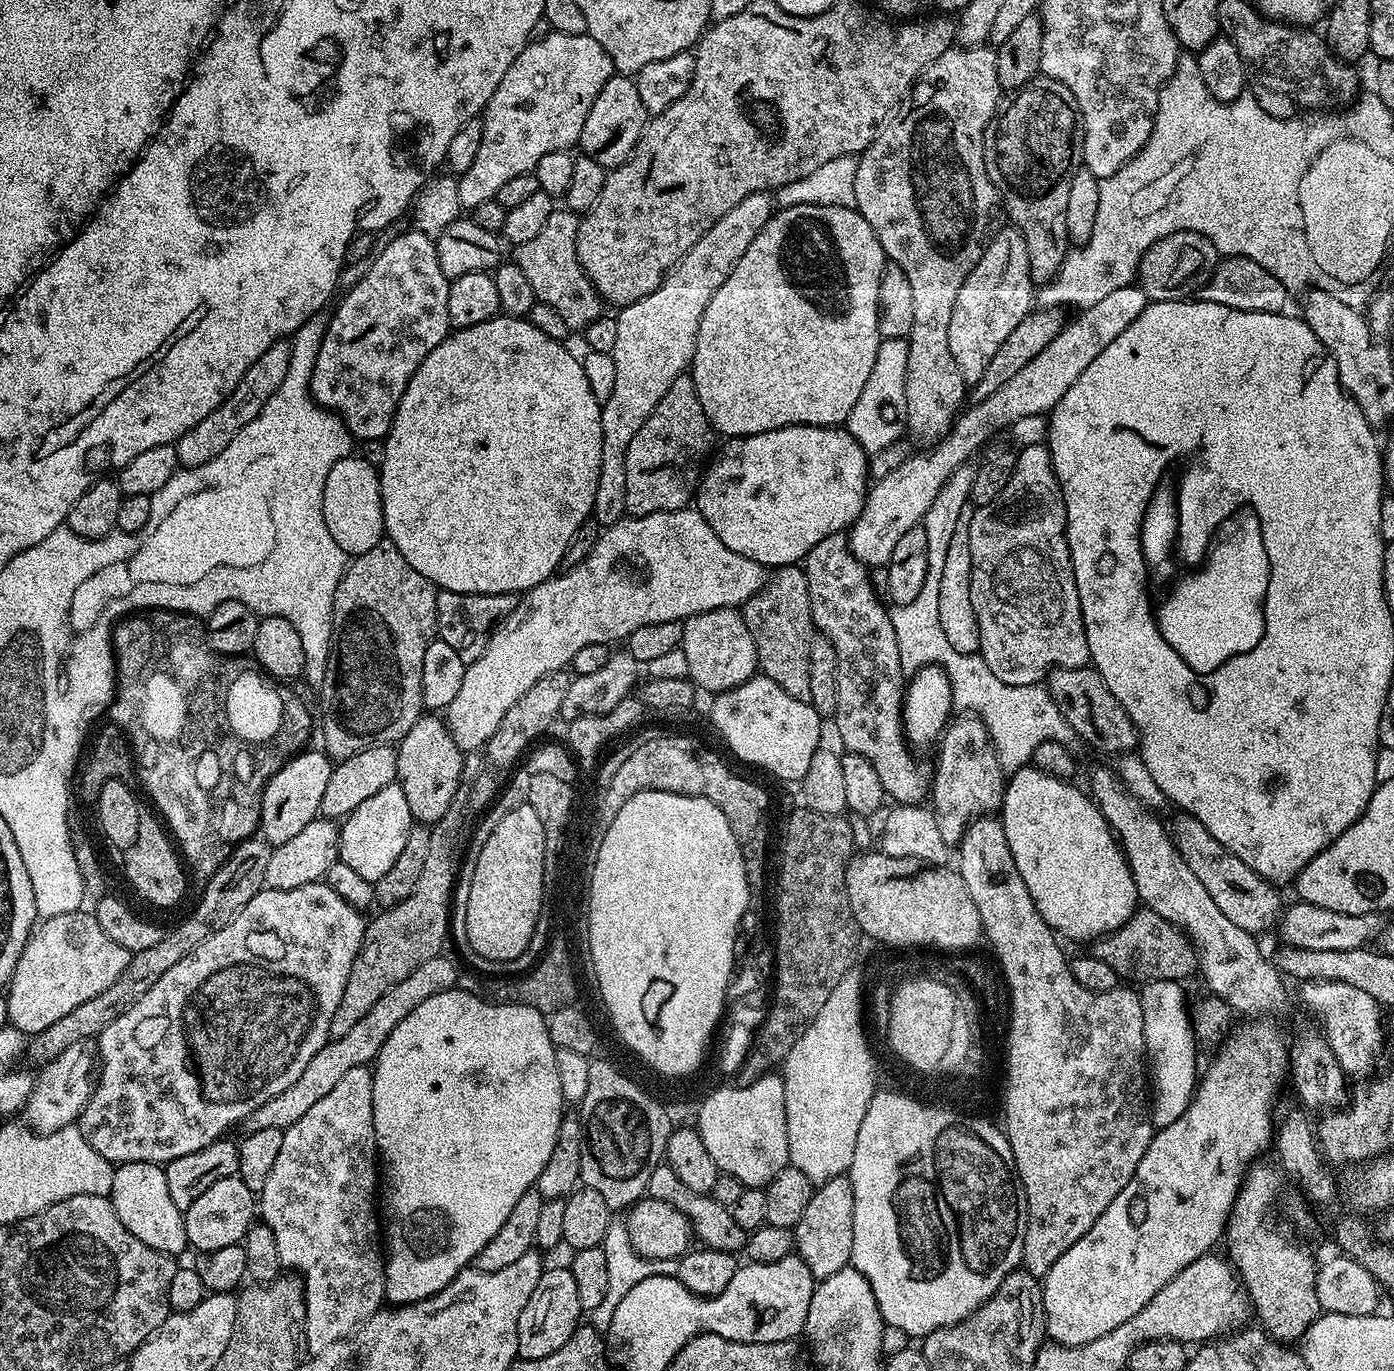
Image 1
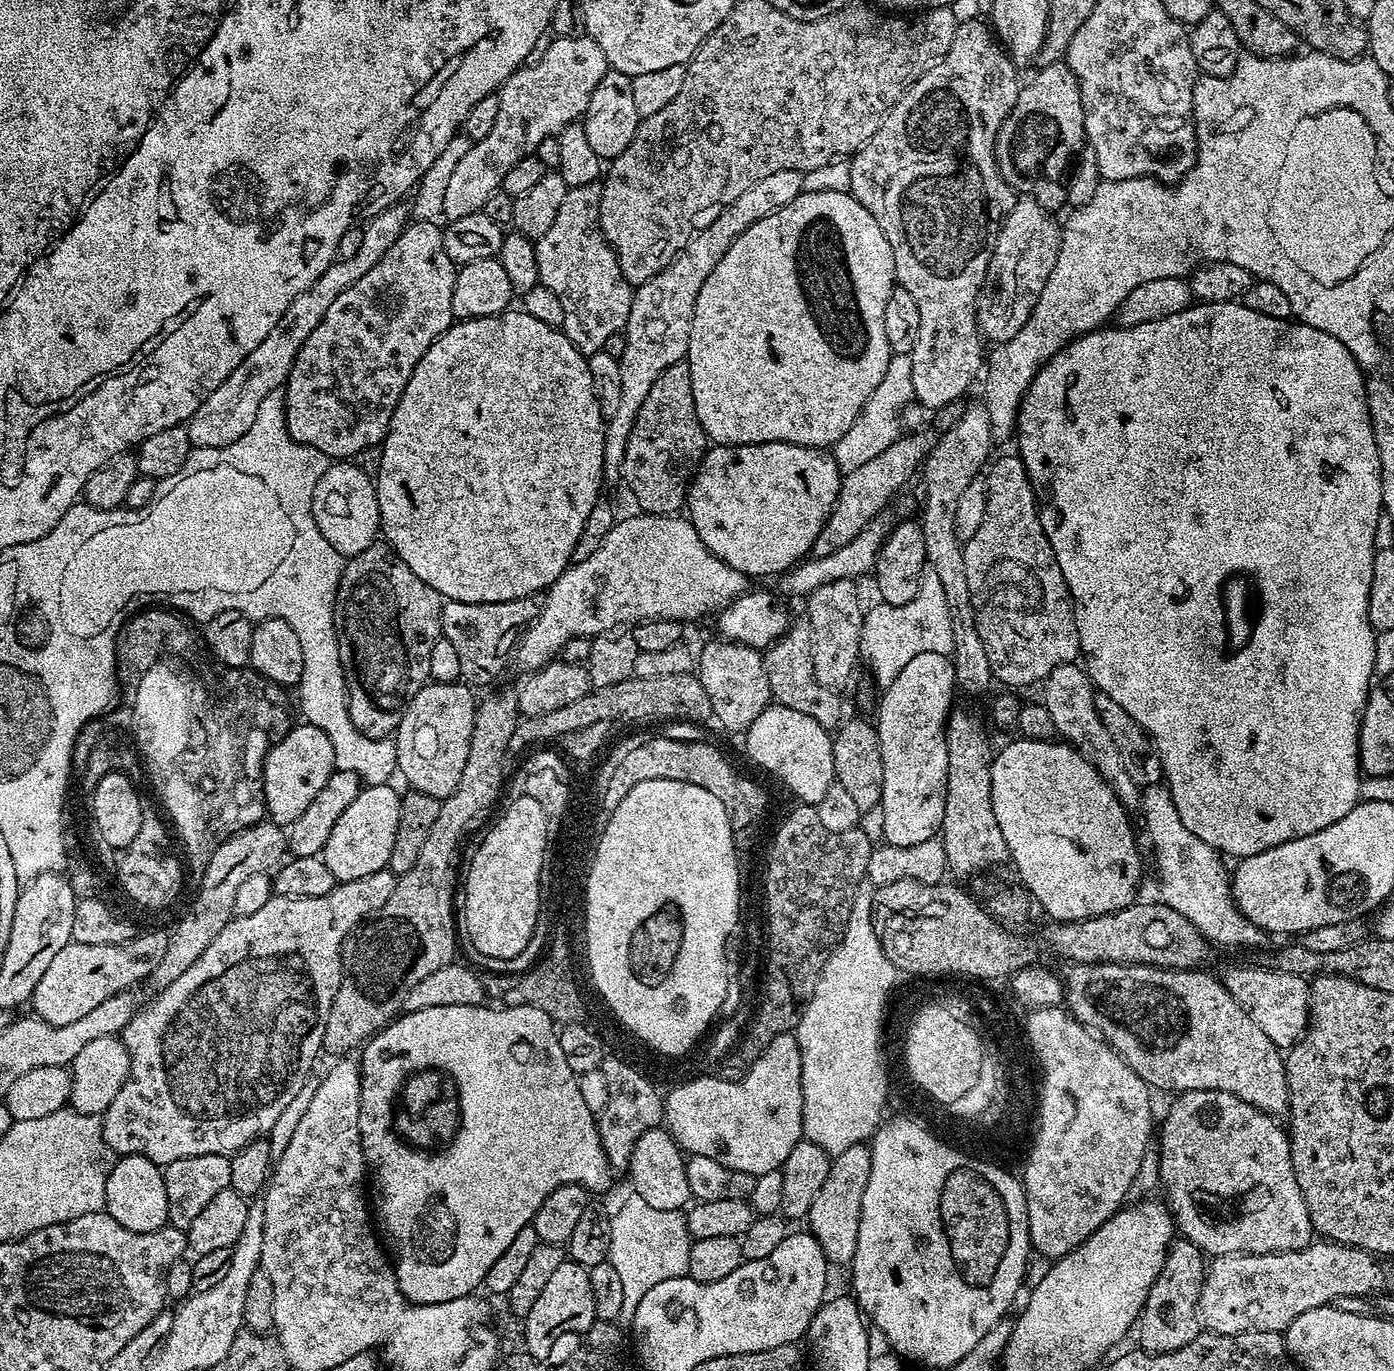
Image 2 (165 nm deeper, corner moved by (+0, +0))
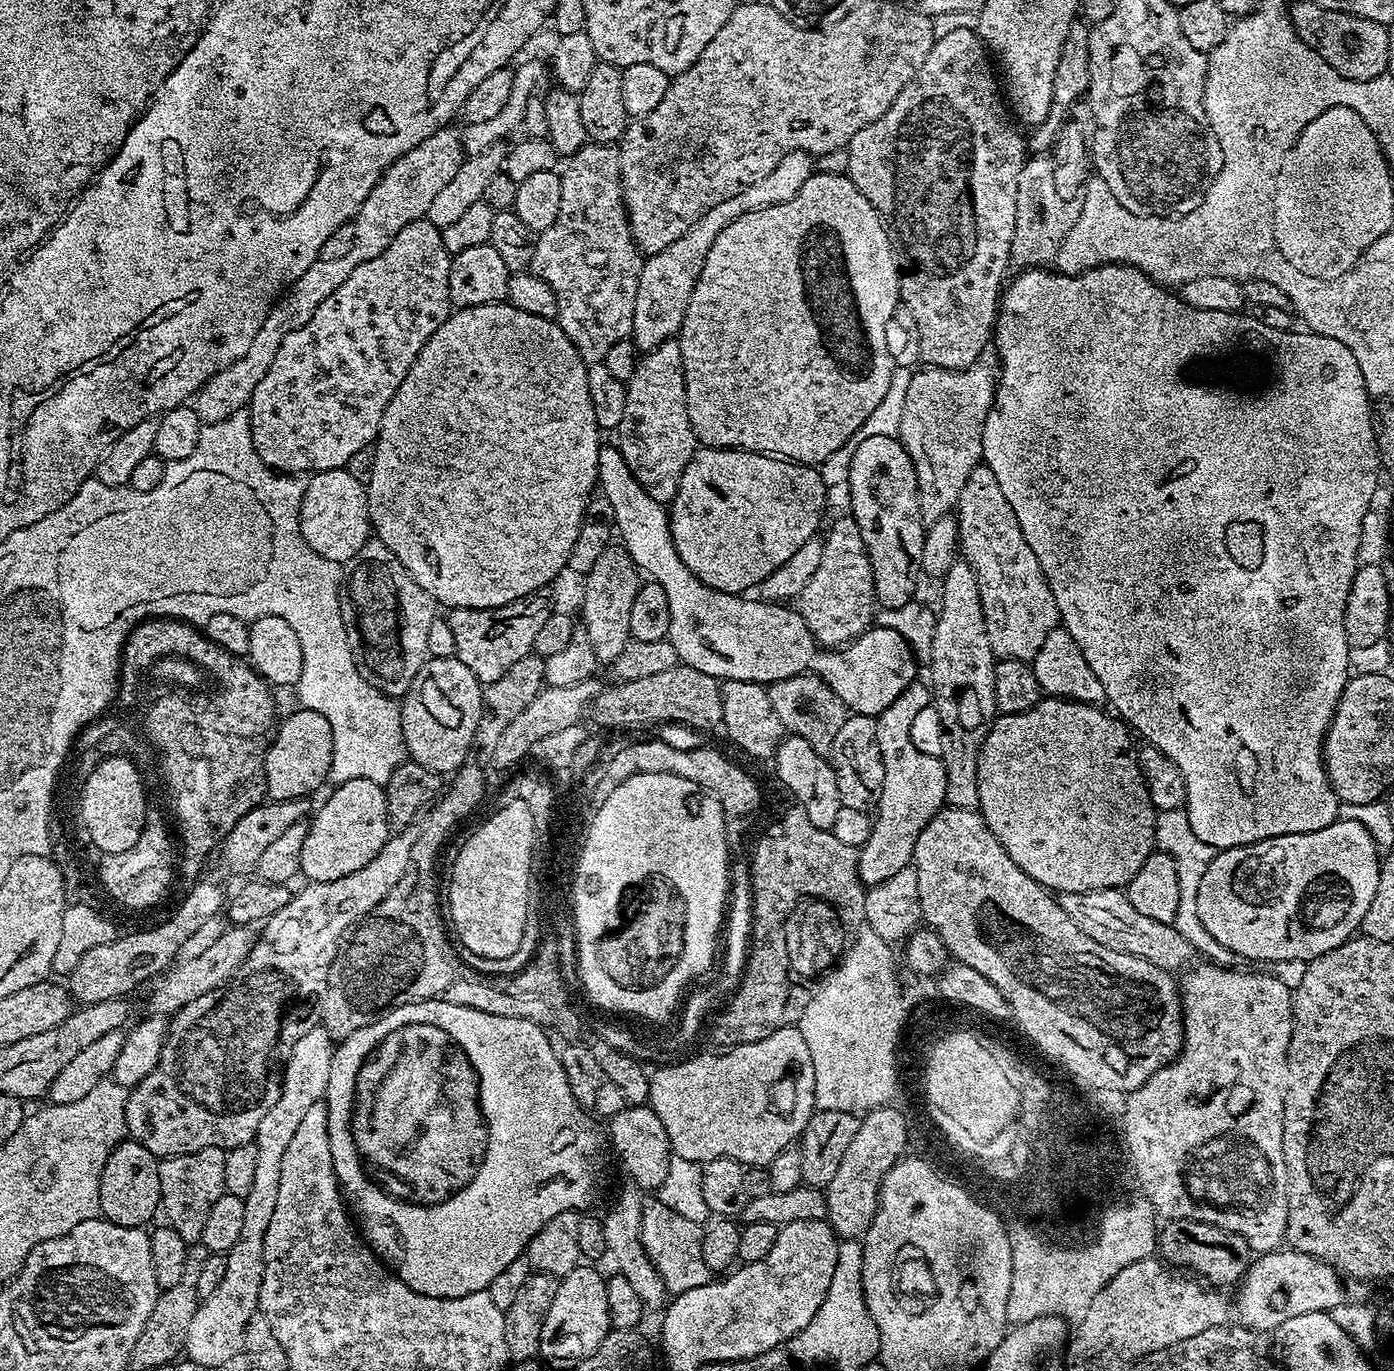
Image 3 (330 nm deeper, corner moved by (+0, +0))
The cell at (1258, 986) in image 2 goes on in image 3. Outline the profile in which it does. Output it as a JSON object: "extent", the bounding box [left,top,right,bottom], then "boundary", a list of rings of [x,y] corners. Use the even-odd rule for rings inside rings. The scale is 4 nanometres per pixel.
{"extent":[1058,888,1194,974],"boundary":[[[1103,888],[1097,892],[1061,892],[1058,899],[1062,910],[1074,918],[1074,926],[1078,926],[1082,934],[1090,934],[1094,942],[1110,950],[1134,954],[1134,958],[1146,958],[1146,962],[1154,962],[1154,966],[1173,974],[1187,969],[1193,963],[1194,953],[1190,942],[1178,934],[1175,926],[1154,922],[1154,918],[1146,918],[1146,914],[1134,910],[1134,902],[1130,902],[1127,891]]]}

